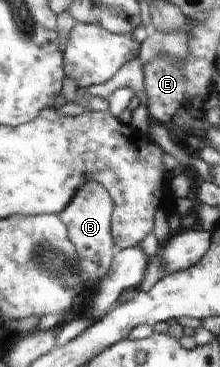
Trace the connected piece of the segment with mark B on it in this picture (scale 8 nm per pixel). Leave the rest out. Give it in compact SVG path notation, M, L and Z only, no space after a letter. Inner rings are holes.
M87 180L85 186L77 188L71 202L58 214L59 220L65 224L68 238L75 246L77 261L82 274L85 275L83 284L91 286L97 284L104 276L116 251L111 234L111 217L113 212L113 200L109 192L93 180Z

